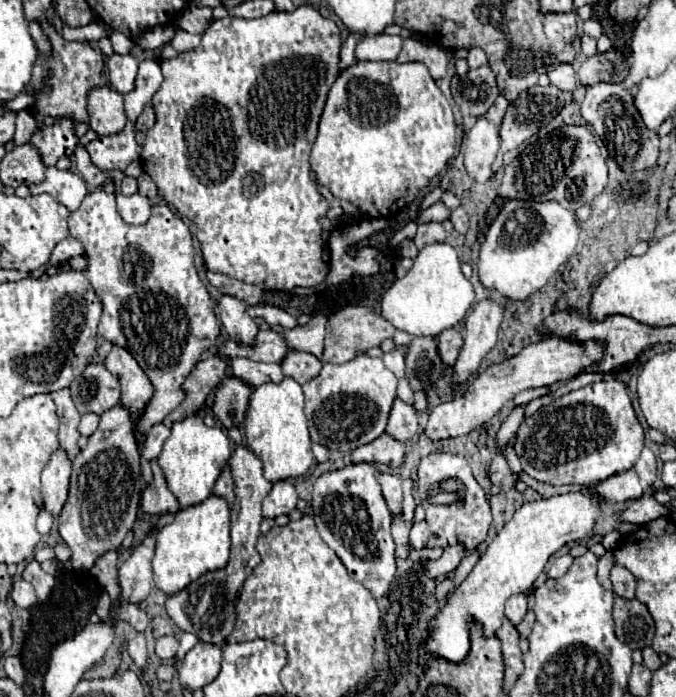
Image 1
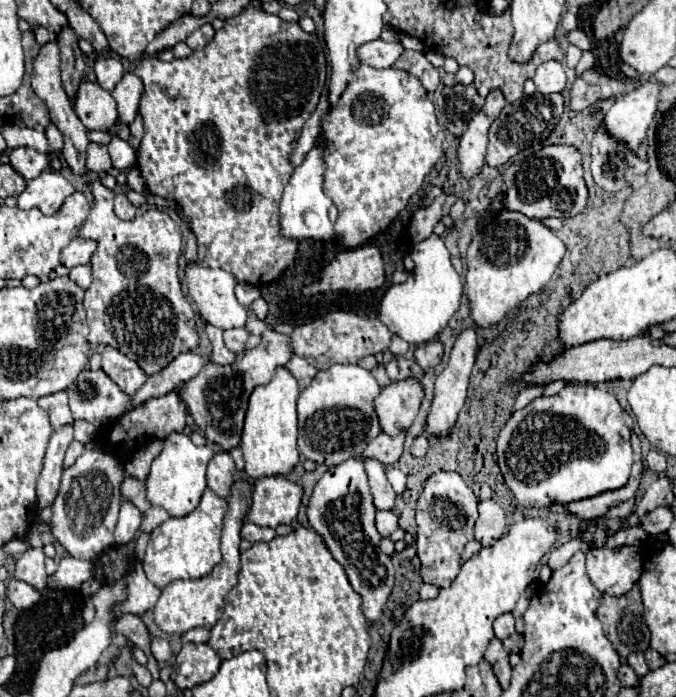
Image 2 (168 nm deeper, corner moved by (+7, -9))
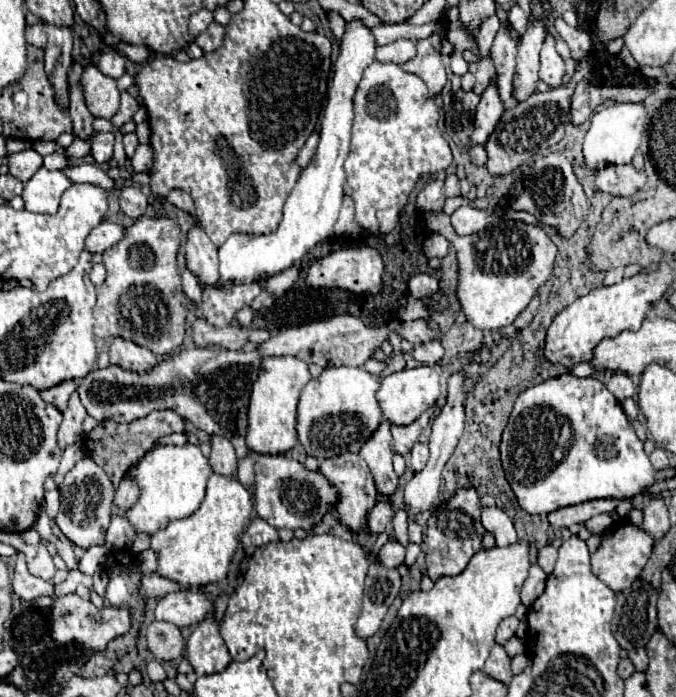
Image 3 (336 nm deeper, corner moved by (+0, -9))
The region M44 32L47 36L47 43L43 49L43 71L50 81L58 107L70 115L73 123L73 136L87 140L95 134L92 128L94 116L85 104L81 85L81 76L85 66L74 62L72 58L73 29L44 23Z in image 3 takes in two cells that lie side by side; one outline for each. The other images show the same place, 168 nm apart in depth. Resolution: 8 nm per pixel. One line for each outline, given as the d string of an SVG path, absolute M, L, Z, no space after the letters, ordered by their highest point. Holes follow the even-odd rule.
M44 23L47 43L43 49L43 71L61 110L69 108L68 73L73 64L73 29Z
M73 61L68 73L69 84L69 113L73 123L73 136L82 140L87 140L91 135L95 134L92 128L94 116L88 111L85 104L84 91L81 85L81 76L84 71L82 64Z

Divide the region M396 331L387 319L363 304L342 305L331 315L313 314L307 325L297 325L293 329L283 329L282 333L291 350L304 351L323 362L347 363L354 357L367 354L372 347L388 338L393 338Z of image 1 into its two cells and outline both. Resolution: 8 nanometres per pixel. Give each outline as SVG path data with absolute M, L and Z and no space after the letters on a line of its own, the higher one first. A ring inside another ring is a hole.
M352 303L347 306L344 304L329 316L322 361L339 364L347 363L358 355L367 354L370 348L380 346L385 339L393 338L395 331L394 325L381 317L380 313L374 312L367 306Z
M313 314L307 325L283 329L282 333L290 349L310 353L322 361L329 316L329 314Z

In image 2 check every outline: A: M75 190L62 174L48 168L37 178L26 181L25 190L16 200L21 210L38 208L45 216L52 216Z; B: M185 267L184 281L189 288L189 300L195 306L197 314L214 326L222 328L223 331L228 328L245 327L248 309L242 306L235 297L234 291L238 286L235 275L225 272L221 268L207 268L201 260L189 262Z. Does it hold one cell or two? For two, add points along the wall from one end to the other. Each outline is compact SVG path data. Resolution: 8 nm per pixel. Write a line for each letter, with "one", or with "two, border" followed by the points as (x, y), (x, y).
A: one
B: one

